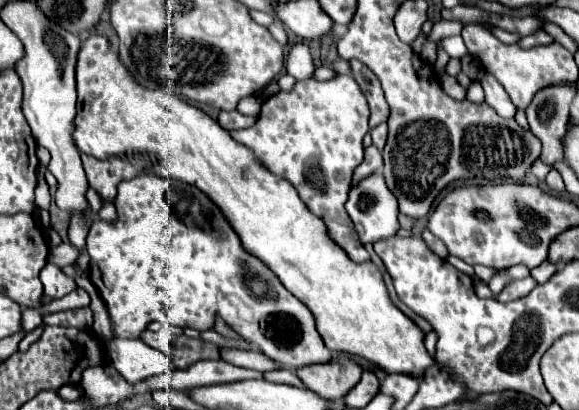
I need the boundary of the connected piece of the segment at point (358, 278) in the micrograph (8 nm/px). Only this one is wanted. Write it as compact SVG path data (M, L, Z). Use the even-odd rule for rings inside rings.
M91 35L81 45L77 63L77 93L79 111L73 129L75 147L79 147L81 153L97 159L127 153L157 155L159 163L153 167L155 173L169 179L179 179L183 183L191 183L203 193L211 195L211 199L215 199L215 205L223 211L223 215L227 215L231 227L235 227L243 247L255 257L263 259L263 263L267 263L267 267L271 267L271 271L279 275L287 291L291 291L299 301L303 301L311 309L317 323L317 331L327 349L331 349L333 353L359 355L379 365L387 373L407 371L407 375L415 375L417 379L421 379L427 367L435 365L435 359L427 353L423 345L423 331L391 303L383 277L371 261L361 265L351 263L351 259L347 259L347 255L343 255L343 251L339 251L339 247L331 243L323 221L311 215L311 211L307 211L295 187L291 187L291 183L287 183L285 179L267 173L263 165L255 159L253 151L235 143L235 139L231 139L229 133L217 121L213 121L197 107L179 101L177 97L165 91L149 91L135 83L135 79L131 79L129 71L119 61L117 53L113 53L109 41L101 35Z

